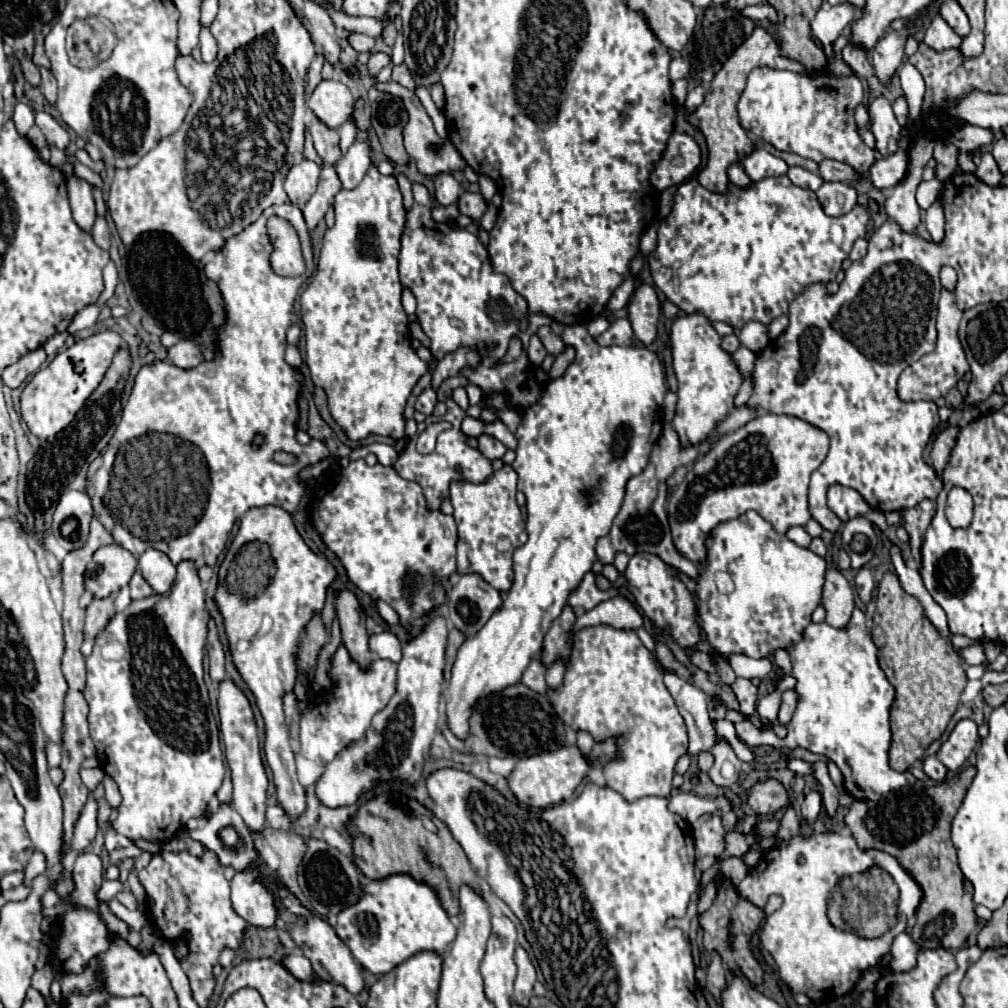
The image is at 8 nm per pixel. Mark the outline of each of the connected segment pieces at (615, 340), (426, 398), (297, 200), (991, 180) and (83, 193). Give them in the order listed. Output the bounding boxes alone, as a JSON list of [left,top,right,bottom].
[[597,318,633,346],[415,388,437,416],[285,160,321,208],[975,154,1003,186],[67,176,95,234]]

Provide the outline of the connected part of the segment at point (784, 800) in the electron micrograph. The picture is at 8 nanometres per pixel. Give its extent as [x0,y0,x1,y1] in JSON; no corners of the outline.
[749,778,789,814]

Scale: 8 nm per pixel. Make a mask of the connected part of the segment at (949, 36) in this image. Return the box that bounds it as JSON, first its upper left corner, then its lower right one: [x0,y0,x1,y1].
[923,14,961,50]

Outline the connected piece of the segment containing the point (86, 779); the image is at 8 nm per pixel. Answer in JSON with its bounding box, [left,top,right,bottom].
[79,766,105,790]

